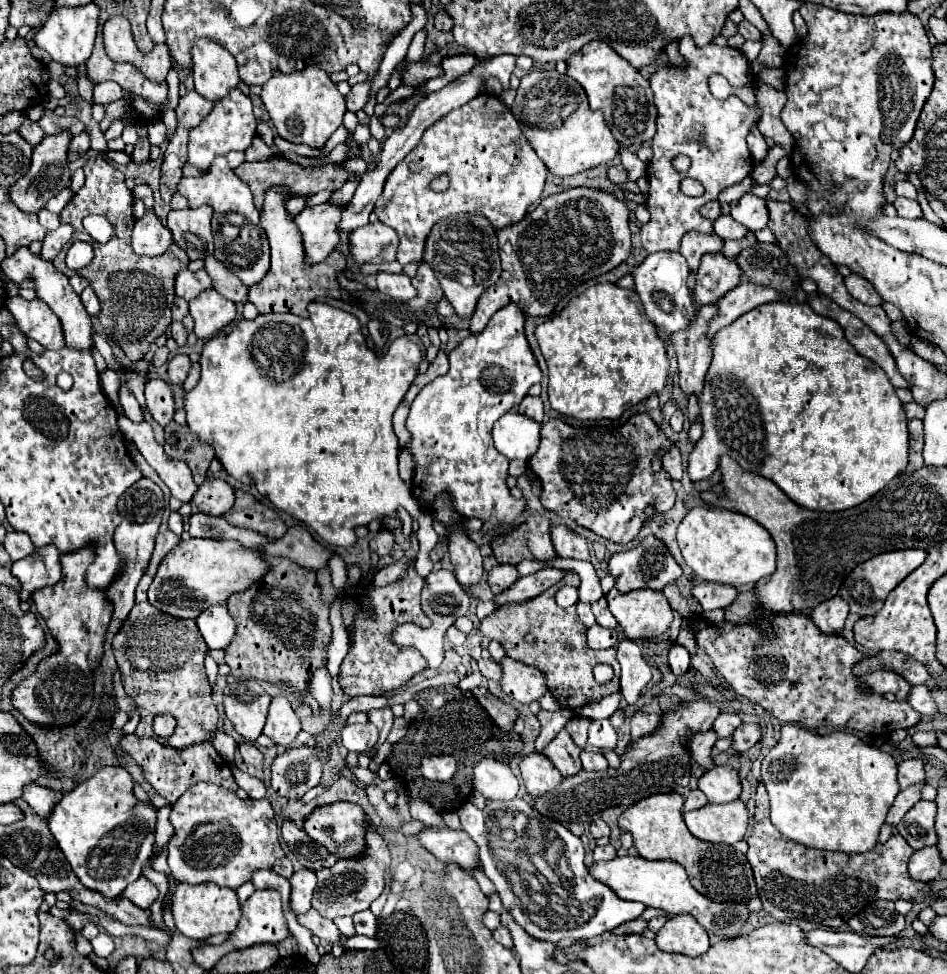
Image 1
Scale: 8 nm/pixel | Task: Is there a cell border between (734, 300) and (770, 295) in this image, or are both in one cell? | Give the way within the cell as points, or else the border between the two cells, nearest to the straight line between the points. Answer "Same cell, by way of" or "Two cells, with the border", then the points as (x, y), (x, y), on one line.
Same cell, by way of (741, 306)

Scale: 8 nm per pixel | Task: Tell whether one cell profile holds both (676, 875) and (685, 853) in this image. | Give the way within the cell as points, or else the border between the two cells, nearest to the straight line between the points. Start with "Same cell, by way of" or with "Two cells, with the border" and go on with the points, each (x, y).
Two cells, with the border (638, 855), (646, 860), (671, 860), (681, 864), (686, 869), (692, 886), (701, 895), (707, 896), (710, 900), (716, 902), (747, 903)

